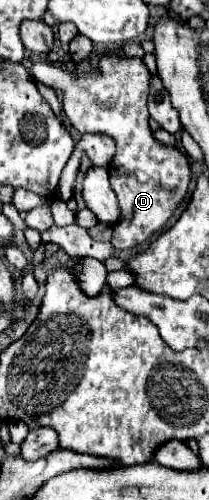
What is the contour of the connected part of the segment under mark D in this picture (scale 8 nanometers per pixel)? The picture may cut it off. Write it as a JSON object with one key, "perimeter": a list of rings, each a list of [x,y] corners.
{"perimeter":[[[104,56],[100,60],[100,70],[82,78],[60,70],[50,62],[34,62],[30,74],[44,86],[64,90],[64,112],[80,134],[108,134],[116,142],[116,154],[108,166],[110,184],[122,210],[120,222],[112,228],[114,248],[132,248],[162,230],[166,220],[186,196],[190,170],[188,158],[178,148],[152,138],[152,130],[146,120],[150,72],[144,62],[138,58]]]}

